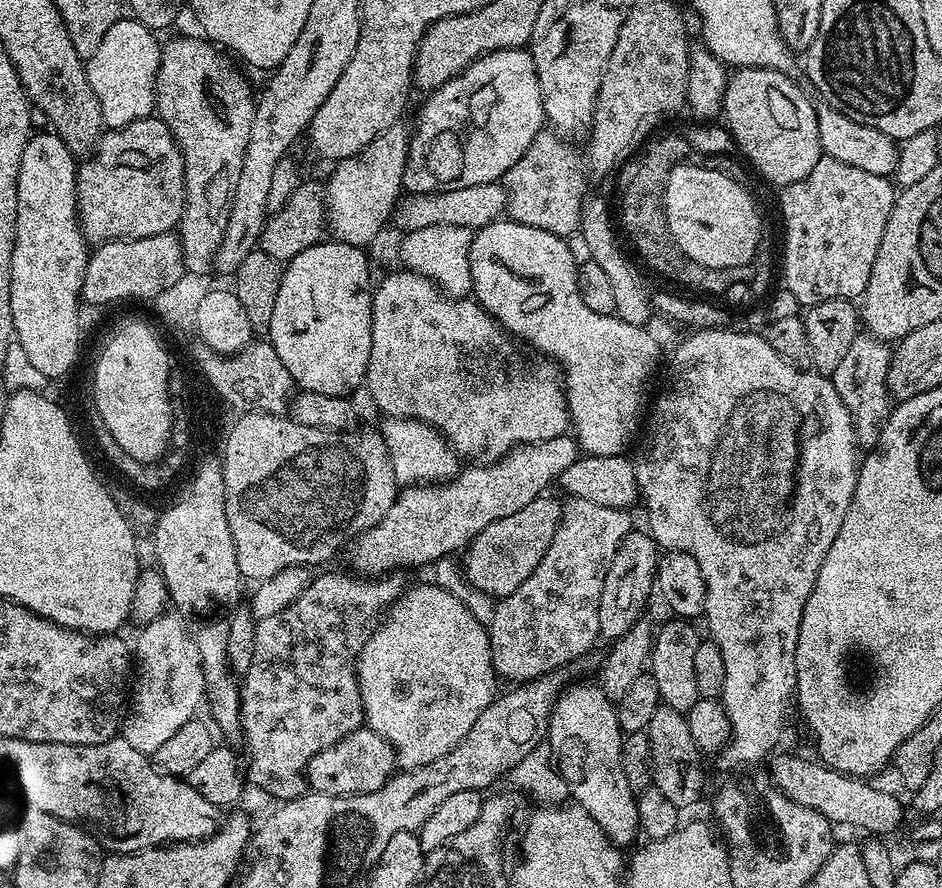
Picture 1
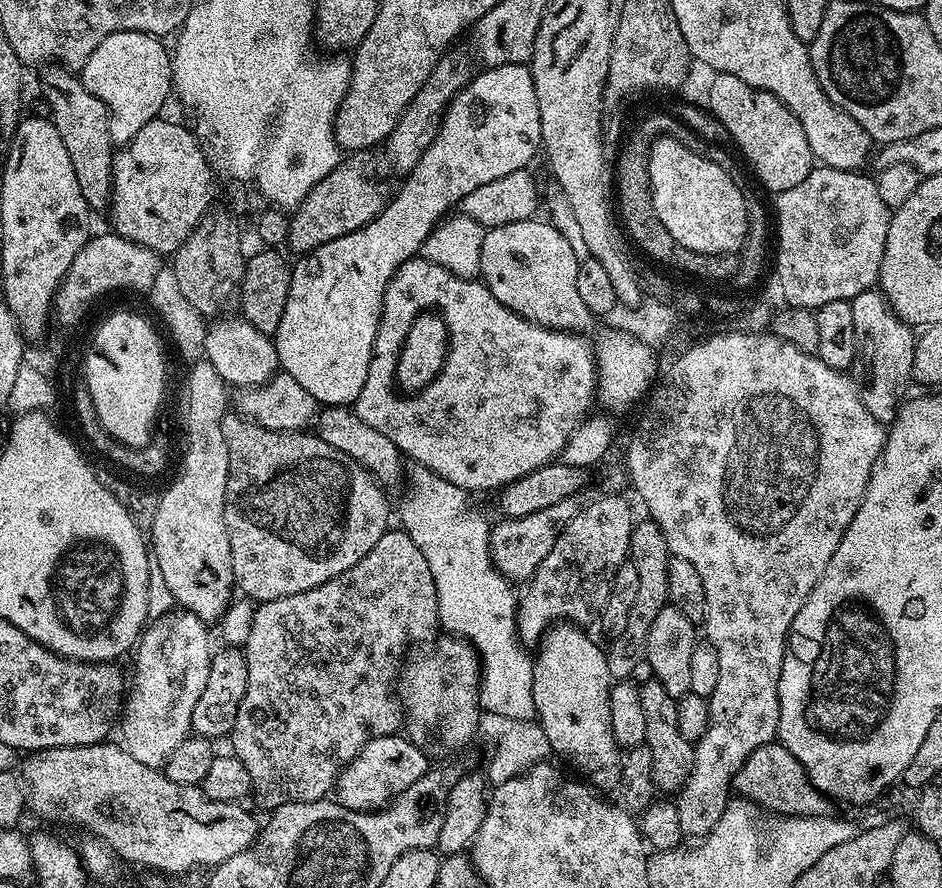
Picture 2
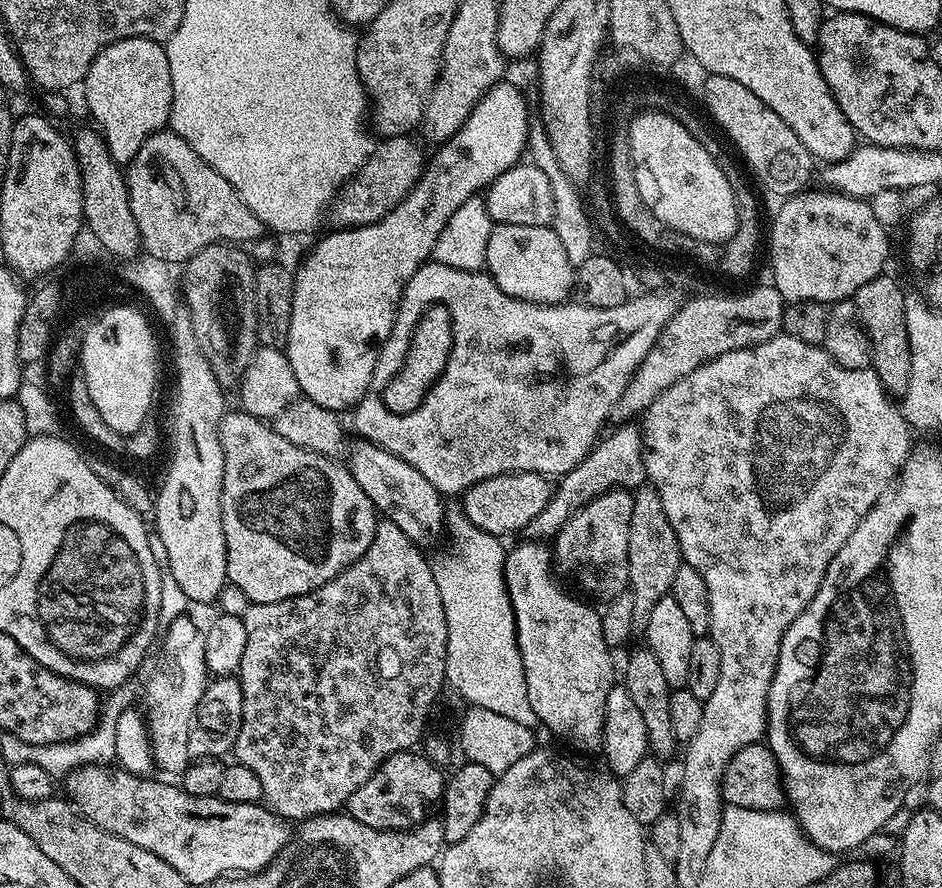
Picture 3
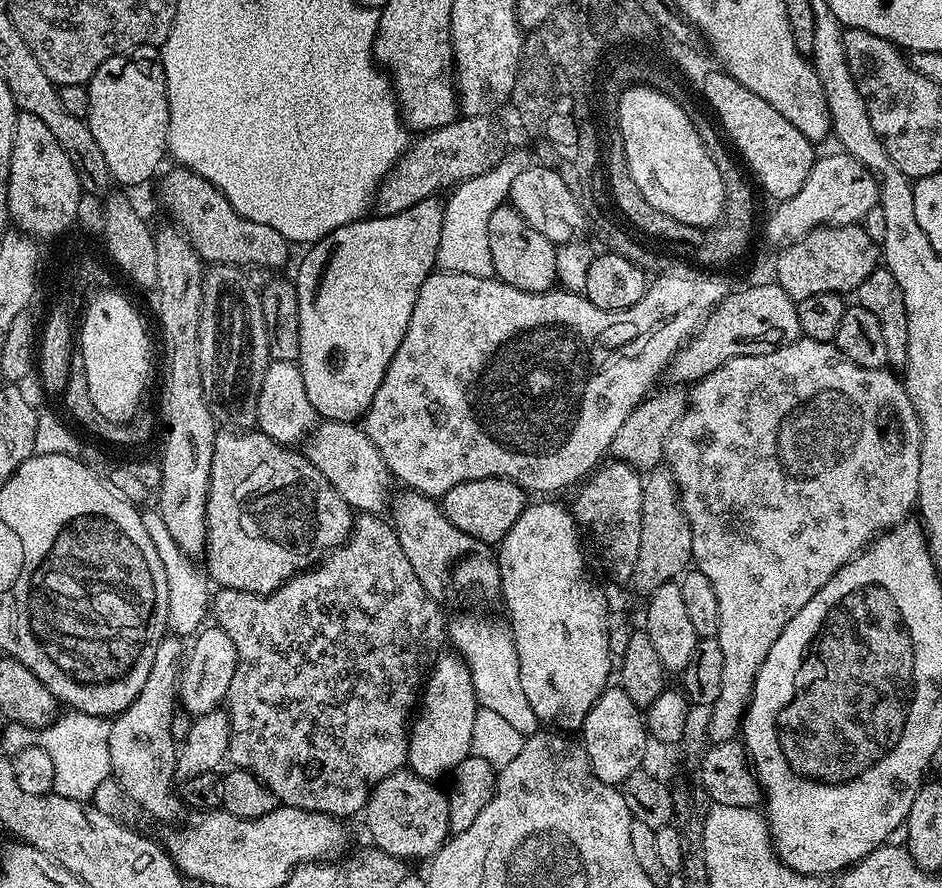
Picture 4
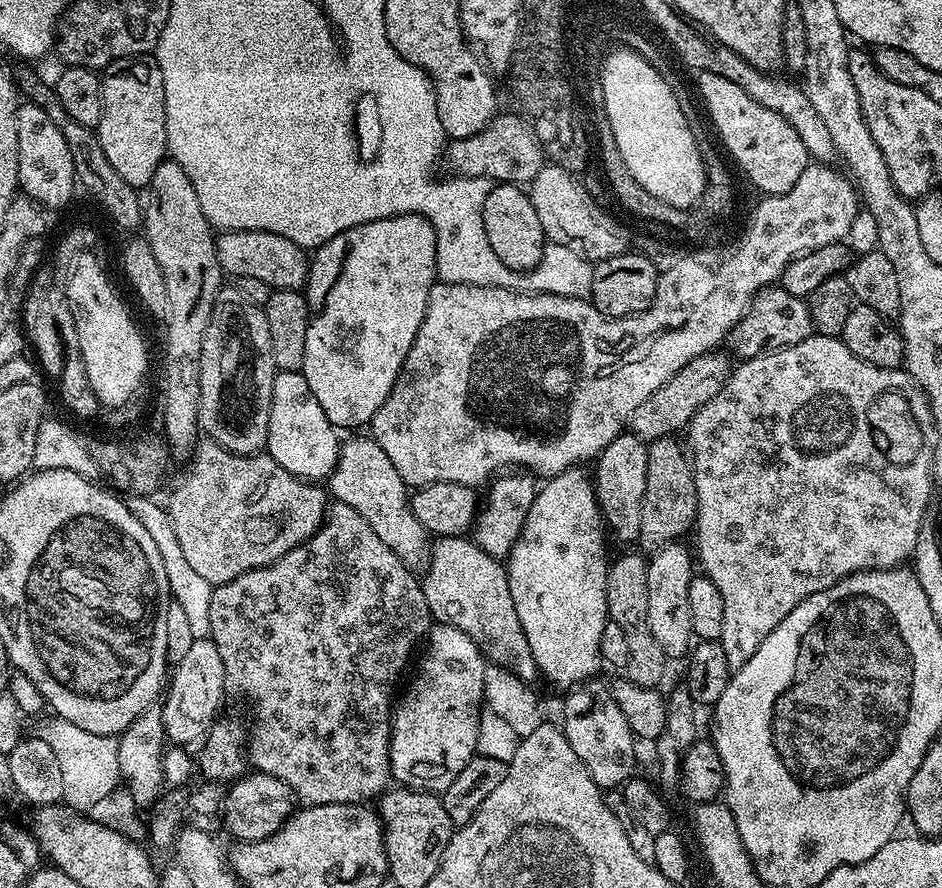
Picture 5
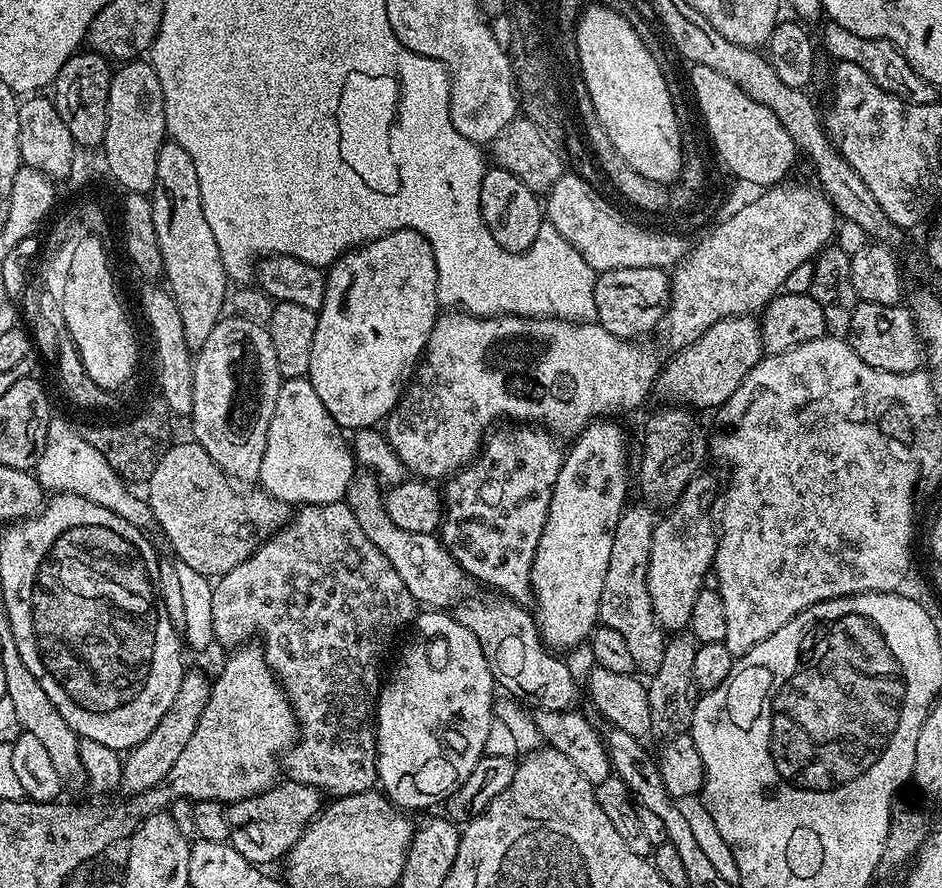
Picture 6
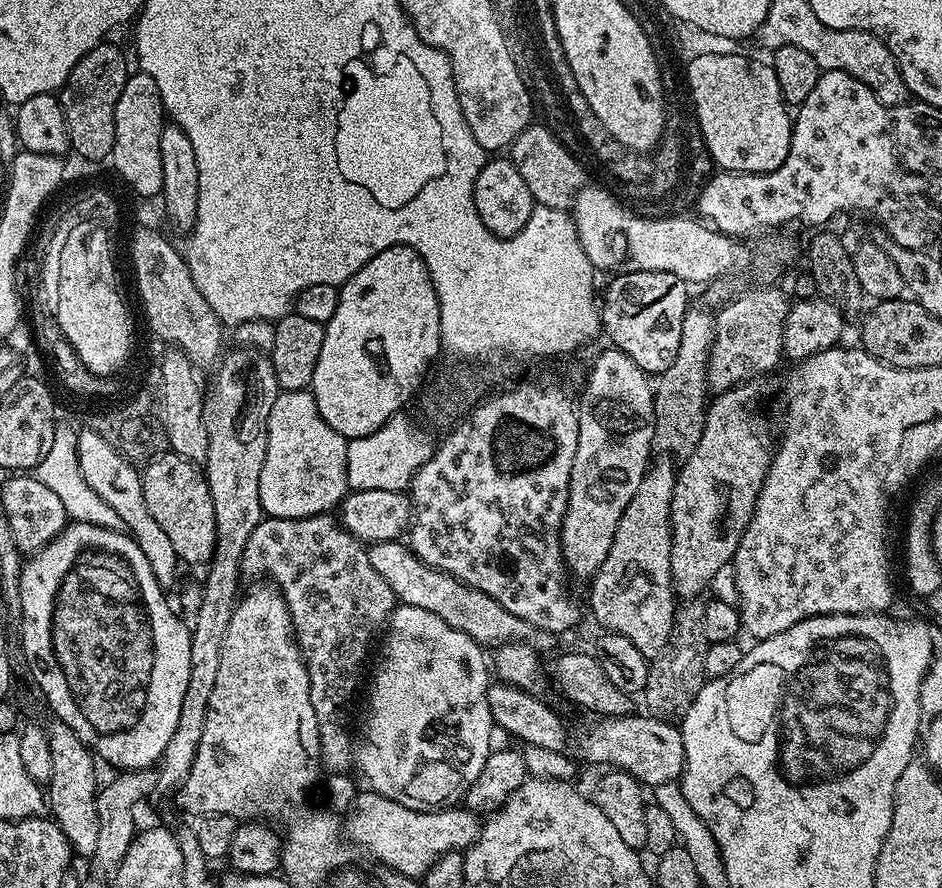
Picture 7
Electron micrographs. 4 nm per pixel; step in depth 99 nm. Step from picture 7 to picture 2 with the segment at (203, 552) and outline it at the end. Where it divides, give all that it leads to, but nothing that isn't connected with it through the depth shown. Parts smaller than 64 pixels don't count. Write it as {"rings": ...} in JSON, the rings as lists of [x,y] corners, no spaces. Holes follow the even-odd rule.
{"rings":[[[239,414],[225,416],[222,422],[222,434],[226,438],[226,450],[228,451],[228,485],[224,499],[224,517],[230,534],[230,558],[236,579],[235,587],[239,591],[241,588],[244,591],[241,593],[247,599],[253,602],[263,602],[286,598],[290,594],[302,594],[306,590],[314,590],[318,586],[322,586],[322,582],[330,582],[330,578],[350,570],[350,566],[362,562],[362,558],[366,558],[366,554],[370,554],[370,550],[374,550],[374,542],[378,542],[378,538],[382,538],[382,534],[389,531],[388,500],[384,497],[385,489],[376,483],[374,477],[357,460],[352,460],[346,454],[334,450],[334,446],[330,446],[330,442],[322,442],[320,436],[308,430],[303,432],[266,430]]]}

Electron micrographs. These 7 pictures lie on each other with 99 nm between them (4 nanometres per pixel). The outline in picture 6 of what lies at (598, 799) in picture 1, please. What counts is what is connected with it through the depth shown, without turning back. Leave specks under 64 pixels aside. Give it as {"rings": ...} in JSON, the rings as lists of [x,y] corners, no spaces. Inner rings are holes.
{"rings":[[[601,418],[592,421],[579,436],[575,437],[576,444],[567,449],[564,465],[558,474],[558,482],[554,482],[554,494],[550,494],[550,510],[546,514],[546,526],[542,526],[542,538],[538,538],[538,550],[534,554],[534,566],[532,567],[532,600],[534,607],[534,619],[537,628],[540,629],[540,638],[545,645],[552,650],[571,650],[577,644],[587,641],[591,637],[593,628],[597,627],[600,614],[600,599],[602,598],[602,582],[606,582],[606,566],[610,566],[610,546],[614,546],[614,530],[618,526],[618,518],[626,507],[628,494],[628,436],[624,428],[612,418]]]}

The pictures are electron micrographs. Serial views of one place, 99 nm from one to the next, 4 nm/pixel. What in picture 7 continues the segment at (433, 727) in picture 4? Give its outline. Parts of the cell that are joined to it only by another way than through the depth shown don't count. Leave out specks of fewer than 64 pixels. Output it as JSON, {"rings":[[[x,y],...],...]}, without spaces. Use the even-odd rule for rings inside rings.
{"rings":[[[397,603],[396,607],[392,609],[392,615],[386,621],[386,631],[383,636],[384,645],[380,648],[380,657],[376,660],[376,669],[372,672],[372,689],[368,692],[368,717],[364,720],[364,733],[358,736],[358,743],[354,748],[355,767],[357,769],[360,767],[361,774],[368,779],[367,787],[371,791],[382,794],[410,810],[431,812],[443,809],[463,797],[464,791],[470,786],[470,782],[474,782],[474,778],[478,778],[482,766],[486,766],[487,756],[484,755],[484,748],[491,752],[492,747],[490,746],[490,740],[480,740],[480,724],[476,724],[476,736],[472,736],[472,724],[460,724],[460,740],[436,740],[436,736],[432,736],[432,732],[428,732],[428,736],[424,736],[424,728],[428,728],[428,724],[424,724],[424,720],[428,720],[428,716],[432,716],[432,712],[436,712],[436,708],[440,708],[440,712],[444,712],[444,708],[456,708],[456,712],[472,712],[472,708],[490,708],[490,702],[488,701],[490,664],[489,661],[488,664],[484,661],[485,649],[466,634],[462,634],[462,630],[454,630],[454,626],[446,626],[446,622],[442,622],[442,618],[438,618],[438,614],[430,614],[430,610],[418,610],[418,606],[402,603]],[[404,708],[412,708],[412,732],[408,732],[408,740],[404,740]],[[416,720],[420,720],[420,736],[416,736]]]}

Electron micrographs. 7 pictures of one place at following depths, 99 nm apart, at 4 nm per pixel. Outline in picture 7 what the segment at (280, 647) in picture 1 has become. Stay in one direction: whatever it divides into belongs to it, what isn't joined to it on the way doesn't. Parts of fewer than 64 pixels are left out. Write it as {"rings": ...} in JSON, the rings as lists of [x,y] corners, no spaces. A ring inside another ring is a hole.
{"rings":[[[332,514],[300,518],[269,516],[261,520],[258,526],[254,526],[254,534],[250,534],[246,541],[240,570],[245,577],[267,578],[280,589],[292,619],[294,639],[308,667],[310,702],[314,702],[314,714],[318,718],[320,731],[321,765],[332,774],[347,773],[348,767],[351,769],[354,764],[354,736],[348,733],[348,703],[356,692],[368,643],[376,631],[379,633],[385,627],[398,603],[394,590],[386,578],[370,566],[368,548],[355,540]]]}

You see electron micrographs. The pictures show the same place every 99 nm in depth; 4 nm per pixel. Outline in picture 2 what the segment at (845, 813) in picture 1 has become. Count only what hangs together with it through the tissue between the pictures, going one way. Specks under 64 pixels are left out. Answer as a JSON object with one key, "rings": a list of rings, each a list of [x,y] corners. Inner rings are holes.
{"rings":[[[779,742],[762,746],[746,760],[742,770],[736,775],[734,788],[737,793],[740,791],[745,796],[741,797],[749,805],[757,804],[768,812],[777,812],[777,817],[780,818],[826,816],[830,812],[829,797],[812,785],[802,762],[798,762],[798,758],[794,758],[794,754],[790,754],[790,750],[786,750]]]}

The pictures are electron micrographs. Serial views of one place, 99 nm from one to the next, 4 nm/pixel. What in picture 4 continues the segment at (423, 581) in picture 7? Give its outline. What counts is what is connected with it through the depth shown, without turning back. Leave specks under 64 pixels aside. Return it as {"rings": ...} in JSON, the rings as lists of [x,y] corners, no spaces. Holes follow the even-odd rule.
{"rings":[[[324,420],[317,423],[307,435],[302,444],[302,451],[322,474],[342,494],[342,498],[357,513],[370,512],[380,514],[389,507],[390,492],[388,487],[394,484],[393,477],[388,471],[382,454],[370,442],[370,438],[364,433],[363,427],[356,422],[345,422],[343,420]]]}

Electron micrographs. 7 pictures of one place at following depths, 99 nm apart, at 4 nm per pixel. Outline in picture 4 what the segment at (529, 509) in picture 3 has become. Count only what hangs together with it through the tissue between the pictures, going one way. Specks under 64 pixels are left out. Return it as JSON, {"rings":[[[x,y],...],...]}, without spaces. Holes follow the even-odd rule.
{"rings":[[[478,478],[470,482],[458,482],[458,486],[450,486],[442,497],[444,516],[454,524],[458,530],[478,538],[482,542],[493,546],[500,541],[518,522],[526,507],[525,489],[519,488],[512,480],[498,478]]]}

